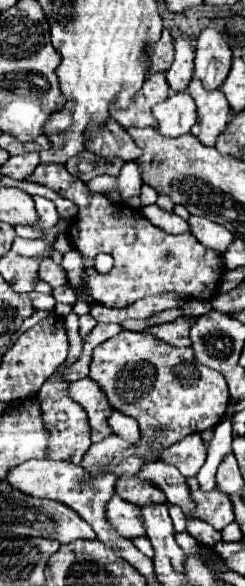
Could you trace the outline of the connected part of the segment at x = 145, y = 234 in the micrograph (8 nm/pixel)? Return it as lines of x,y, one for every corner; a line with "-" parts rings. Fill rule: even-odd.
39,164
29,178
31,182
43,184
64,198
73,200
79,206
79,214
75,216
67,236
73,246
83,254
87,268
87,290
95,302
109,308
125,308
145,296
175,292
185,300
203,300
209,296
215,298
217,286
221,280
223,258
219,252
205,248
191,232
169,234
157,226
153,226
143,214
125,204
113,204
103,194
91,194
79,178
71,176
61,164
-
97,254
113,256
115,264
107,274
99,274
95,270

